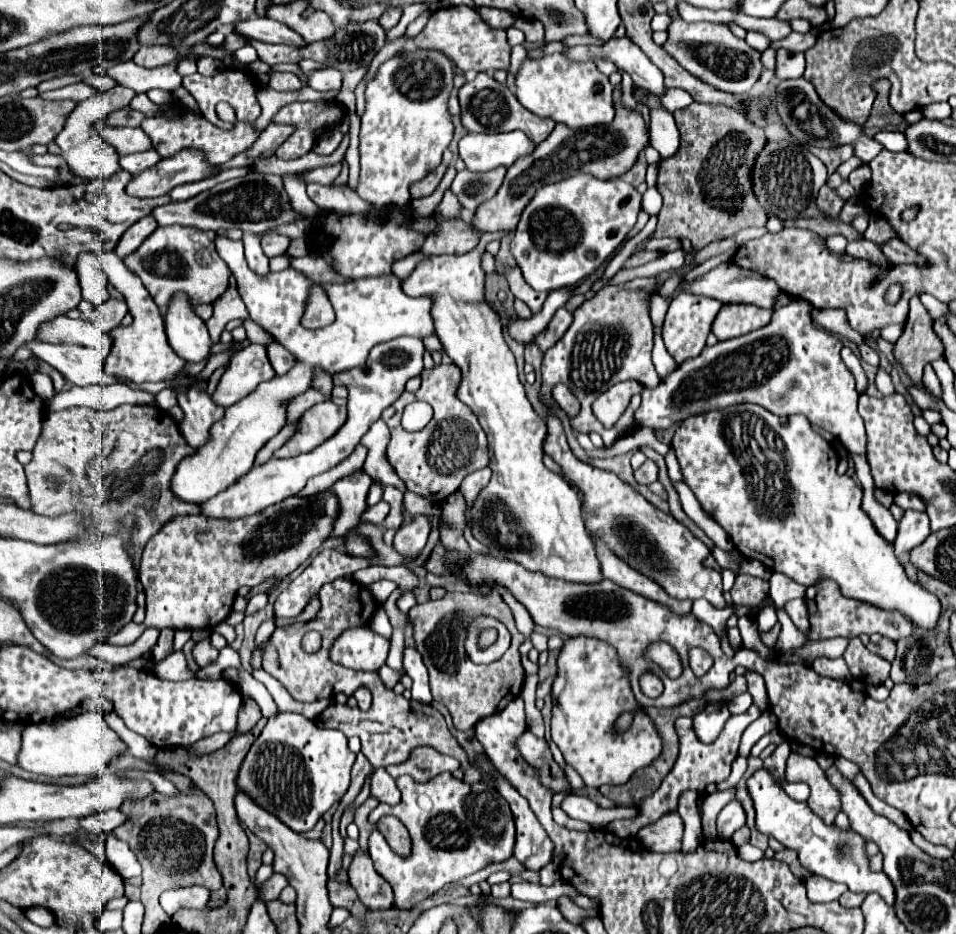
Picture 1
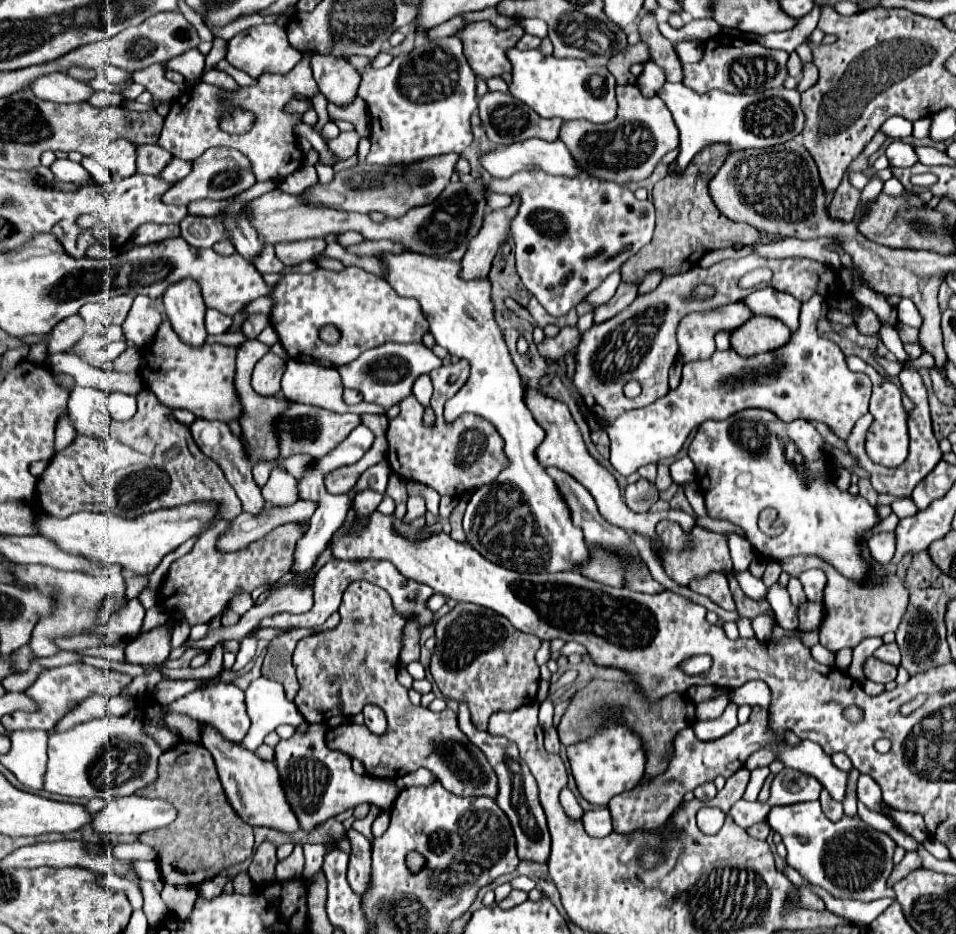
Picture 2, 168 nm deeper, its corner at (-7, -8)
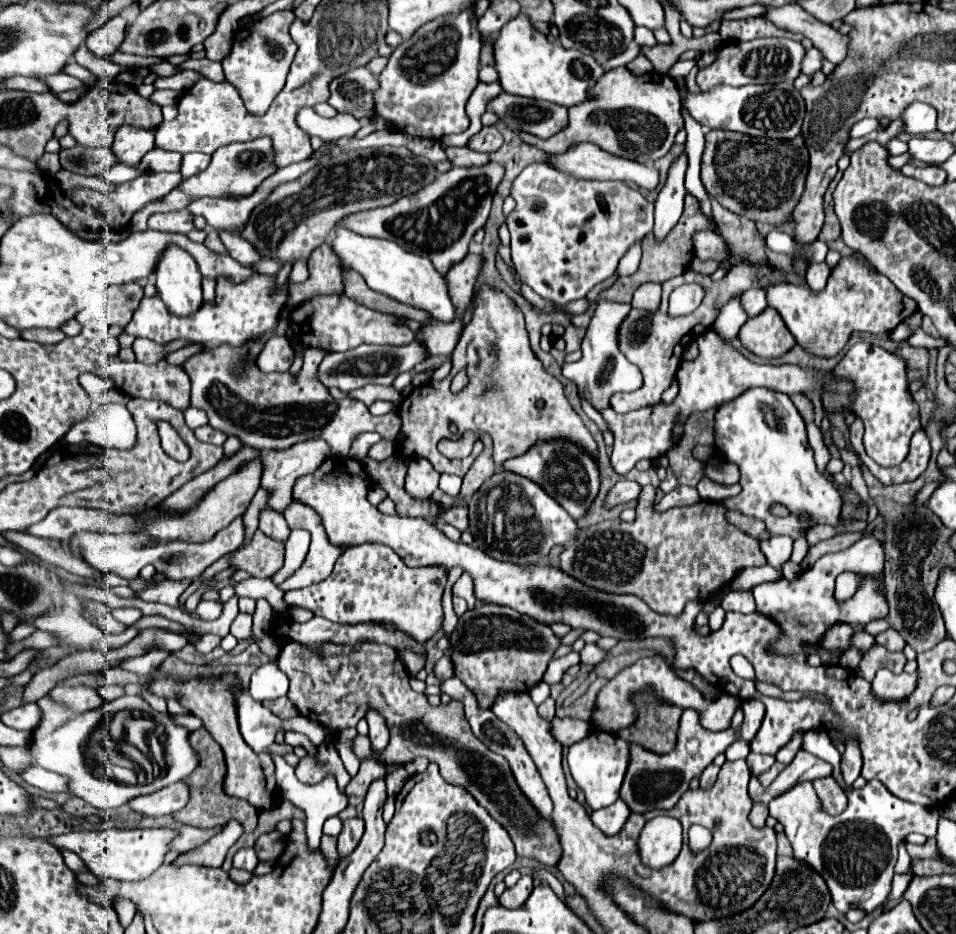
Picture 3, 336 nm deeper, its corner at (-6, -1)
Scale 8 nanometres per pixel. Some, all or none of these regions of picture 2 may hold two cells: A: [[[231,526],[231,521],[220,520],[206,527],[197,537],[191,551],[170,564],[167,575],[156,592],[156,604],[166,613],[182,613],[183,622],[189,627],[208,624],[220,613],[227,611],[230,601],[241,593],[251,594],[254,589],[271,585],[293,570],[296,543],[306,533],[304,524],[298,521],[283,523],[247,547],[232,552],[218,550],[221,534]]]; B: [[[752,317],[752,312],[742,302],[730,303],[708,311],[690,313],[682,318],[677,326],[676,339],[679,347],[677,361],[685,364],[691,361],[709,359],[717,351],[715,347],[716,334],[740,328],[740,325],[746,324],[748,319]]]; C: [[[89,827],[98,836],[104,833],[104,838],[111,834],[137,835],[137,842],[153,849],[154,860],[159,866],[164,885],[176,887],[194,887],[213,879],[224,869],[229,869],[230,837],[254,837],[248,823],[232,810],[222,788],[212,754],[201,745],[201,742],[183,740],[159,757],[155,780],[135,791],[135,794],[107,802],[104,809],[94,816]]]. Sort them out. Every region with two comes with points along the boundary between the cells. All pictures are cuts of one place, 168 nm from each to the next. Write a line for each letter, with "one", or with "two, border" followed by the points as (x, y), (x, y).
A: one
B: one
C: two, border (135, 794), (166, 800), (176, 812), (168, 824), (146, 830), (137, 836)

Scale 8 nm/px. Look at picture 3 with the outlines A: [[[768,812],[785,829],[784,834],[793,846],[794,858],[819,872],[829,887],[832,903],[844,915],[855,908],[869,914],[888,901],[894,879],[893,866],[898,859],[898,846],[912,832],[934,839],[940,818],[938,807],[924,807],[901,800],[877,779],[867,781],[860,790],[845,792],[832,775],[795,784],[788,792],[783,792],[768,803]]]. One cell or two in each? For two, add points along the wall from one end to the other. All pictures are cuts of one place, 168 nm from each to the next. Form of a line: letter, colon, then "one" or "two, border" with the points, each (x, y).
A: two, border (812, 781), (820, 807), (829, 814), (838, 814), (844, 810), (847, 804), (846, 792)

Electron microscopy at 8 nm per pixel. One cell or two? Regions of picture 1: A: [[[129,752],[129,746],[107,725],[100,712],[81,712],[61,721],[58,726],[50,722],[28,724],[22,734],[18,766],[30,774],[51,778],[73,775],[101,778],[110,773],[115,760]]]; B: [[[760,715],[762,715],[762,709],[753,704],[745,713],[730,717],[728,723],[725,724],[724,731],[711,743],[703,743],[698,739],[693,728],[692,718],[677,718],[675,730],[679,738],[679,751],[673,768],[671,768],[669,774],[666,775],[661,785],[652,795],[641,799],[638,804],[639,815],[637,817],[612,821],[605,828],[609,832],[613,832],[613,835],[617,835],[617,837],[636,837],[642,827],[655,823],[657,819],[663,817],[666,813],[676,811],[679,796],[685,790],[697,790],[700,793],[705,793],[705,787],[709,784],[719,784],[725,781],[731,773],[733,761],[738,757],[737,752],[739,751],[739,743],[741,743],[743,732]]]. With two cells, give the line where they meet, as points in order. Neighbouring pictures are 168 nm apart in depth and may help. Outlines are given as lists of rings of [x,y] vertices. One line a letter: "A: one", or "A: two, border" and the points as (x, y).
A: one
B: one

